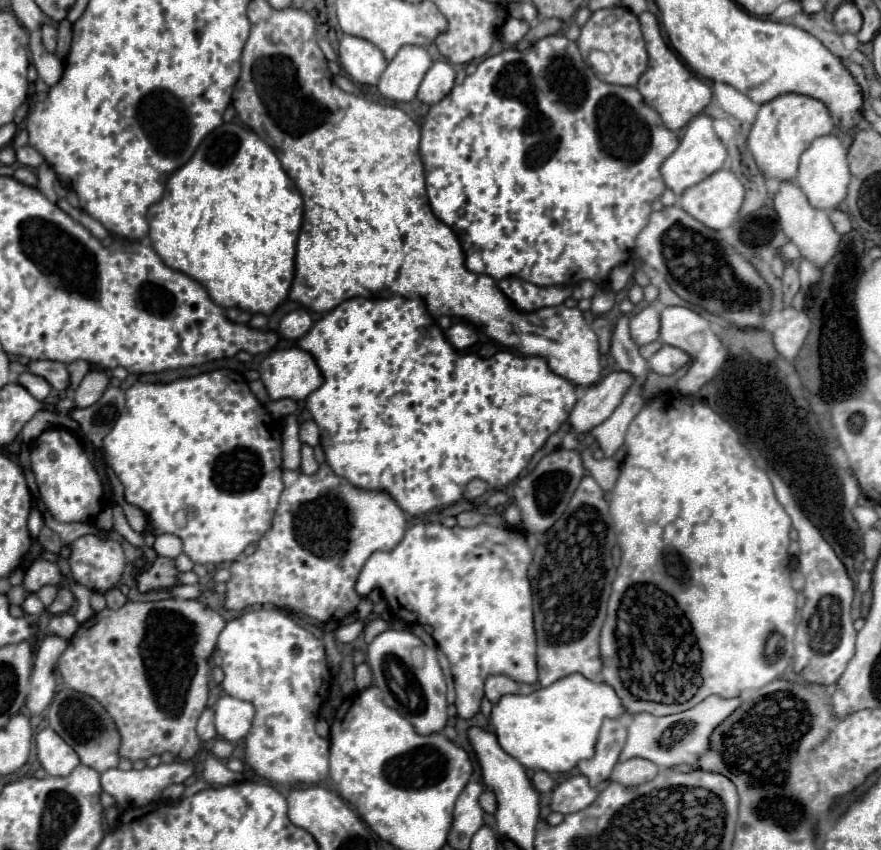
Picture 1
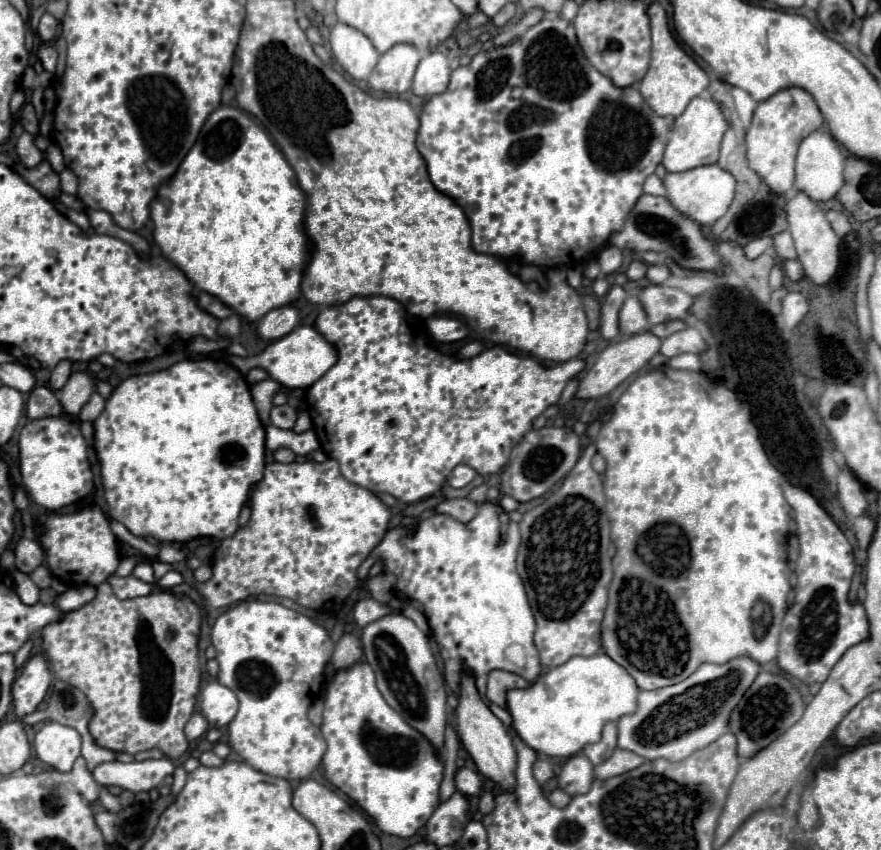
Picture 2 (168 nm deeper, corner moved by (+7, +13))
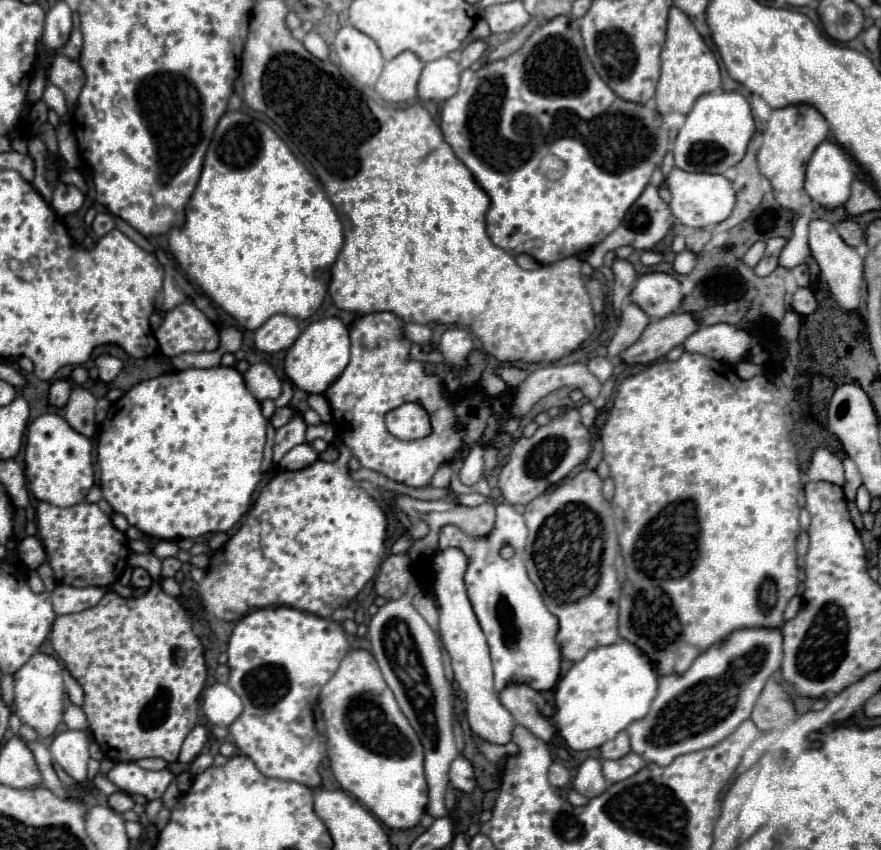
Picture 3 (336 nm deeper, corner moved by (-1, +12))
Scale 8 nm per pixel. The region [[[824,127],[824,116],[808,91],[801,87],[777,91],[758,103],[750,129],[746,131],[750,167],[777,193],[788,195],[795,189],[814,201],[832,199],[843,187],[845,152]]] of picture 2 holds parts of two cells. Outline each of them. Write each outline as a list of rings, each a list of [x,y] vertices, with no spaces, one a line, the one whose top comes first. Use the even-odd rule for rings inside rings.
[[[788,87],[758,103],[750,129],[746,131],[747,158],[750,167],[769,188],[788,195],[794,190],[795,157],[800,143],[813,131],[826,127],[824,116],[812,95],[801,87]]]
[[[826,128],[817,129],[804,138],[795,157],[793,188],[806,193],[814,201],[828,201],[838,194],[844,183],[844,158],[841,144]]]

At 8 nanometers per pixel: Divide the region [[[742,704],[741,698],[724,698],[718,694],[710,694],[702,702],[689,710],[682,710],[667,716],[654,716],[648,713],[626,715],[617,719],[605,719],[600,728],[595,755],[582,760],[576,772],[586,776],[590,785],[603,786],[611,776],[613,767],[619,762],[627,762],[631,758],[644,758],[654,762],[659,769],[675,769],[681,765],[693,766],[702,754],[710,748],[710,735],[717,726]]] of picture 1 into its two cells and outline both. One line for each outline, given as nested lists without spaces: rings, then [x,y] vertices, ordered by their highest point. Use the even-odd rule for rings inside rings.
[[[710,694],[702,702],[689,710],[682,710],[667,716],[654,716],[638,713],[630,717],[627,736],[617,763],[627,762],[631,758],[644,758],[654,762],[659,769],[675,769],[681,765],[693,766],[702,754],[710,748],[710,735],[717,726],[742,704],[741,698],[724,698],[718,694]]]
[[[630,715],[617,719],[605,719],[600,728],[595,755],[588,760],[582,760],[576,767],[576,772],[586,776],[590,785],[603,786],[611,776],[613,767],[618,764],[619,752],[625,744]]]

